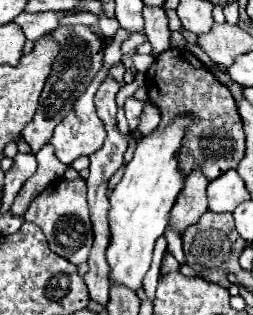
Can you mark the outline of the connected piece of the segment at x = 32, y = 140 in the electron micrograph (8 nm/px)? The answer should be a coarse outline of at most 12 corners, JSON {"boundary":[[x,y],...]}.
{"boundary":[[58,26],[60,44],[22,130],[36,154],[102,68],[90,26]]}

